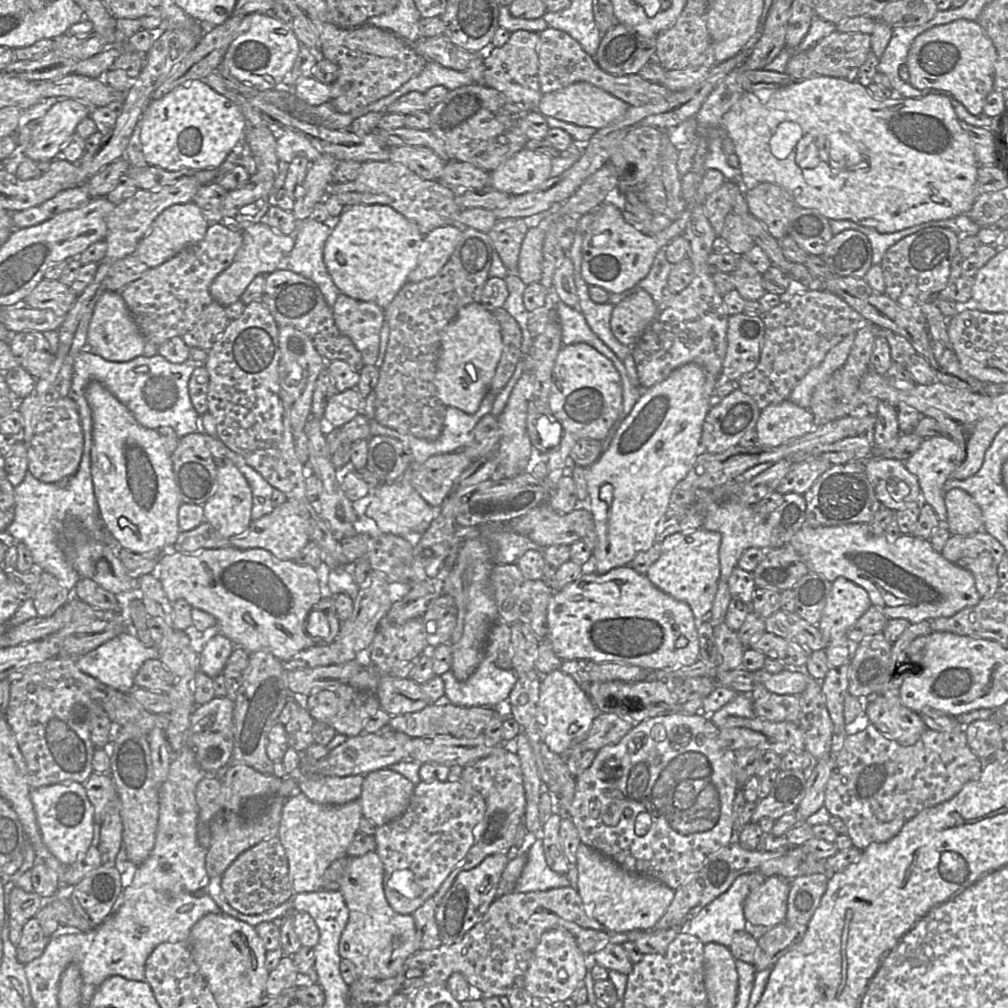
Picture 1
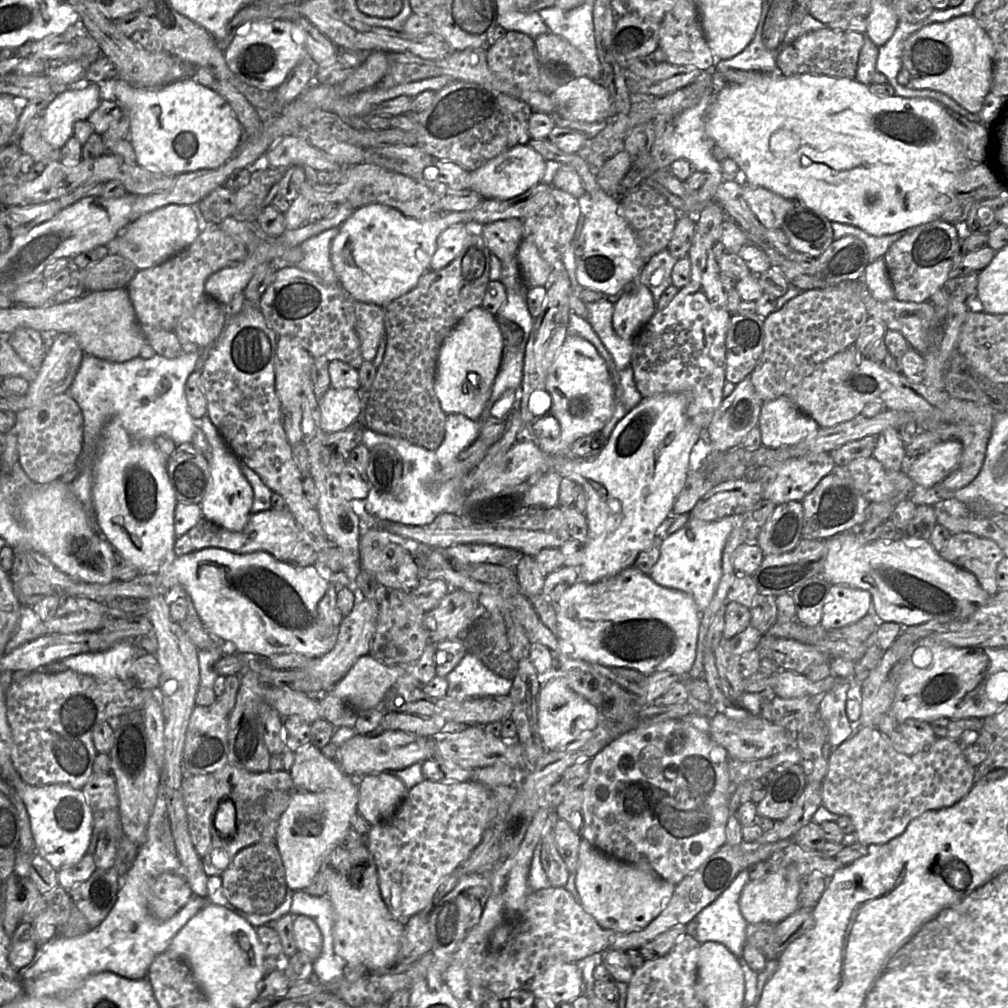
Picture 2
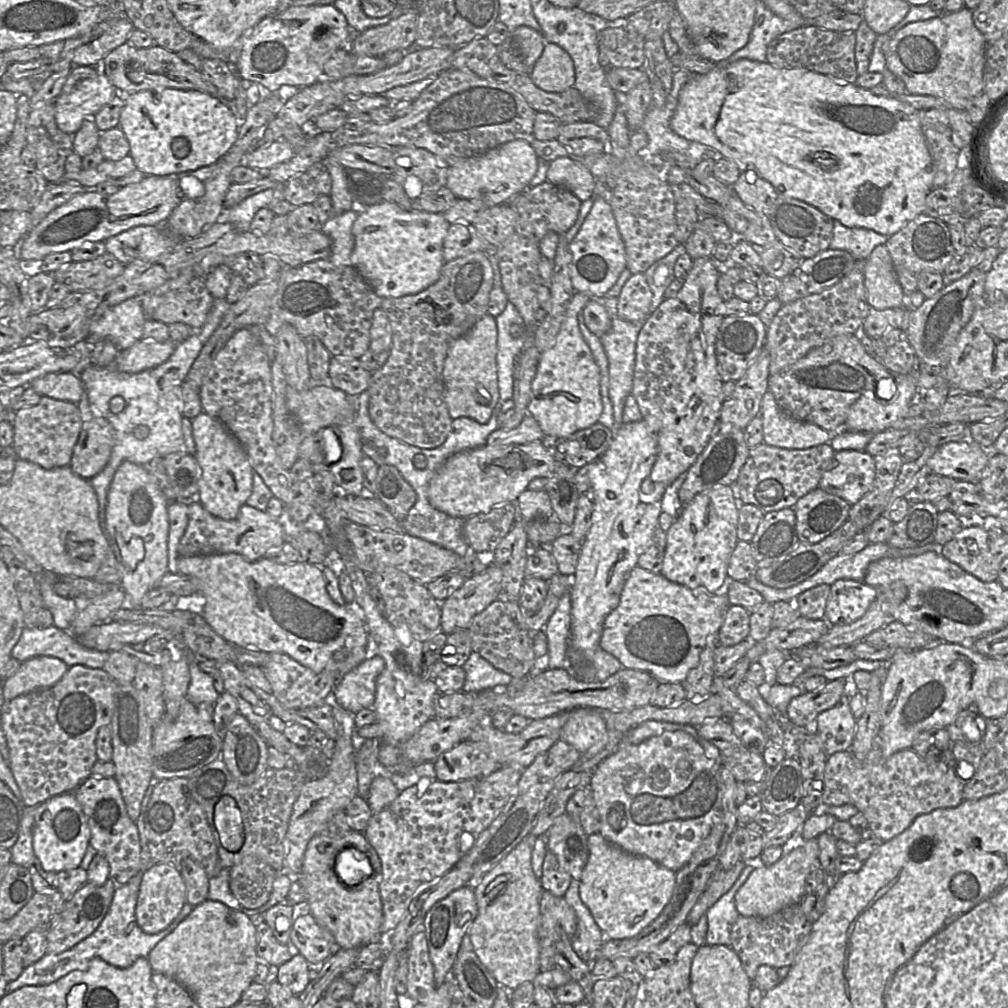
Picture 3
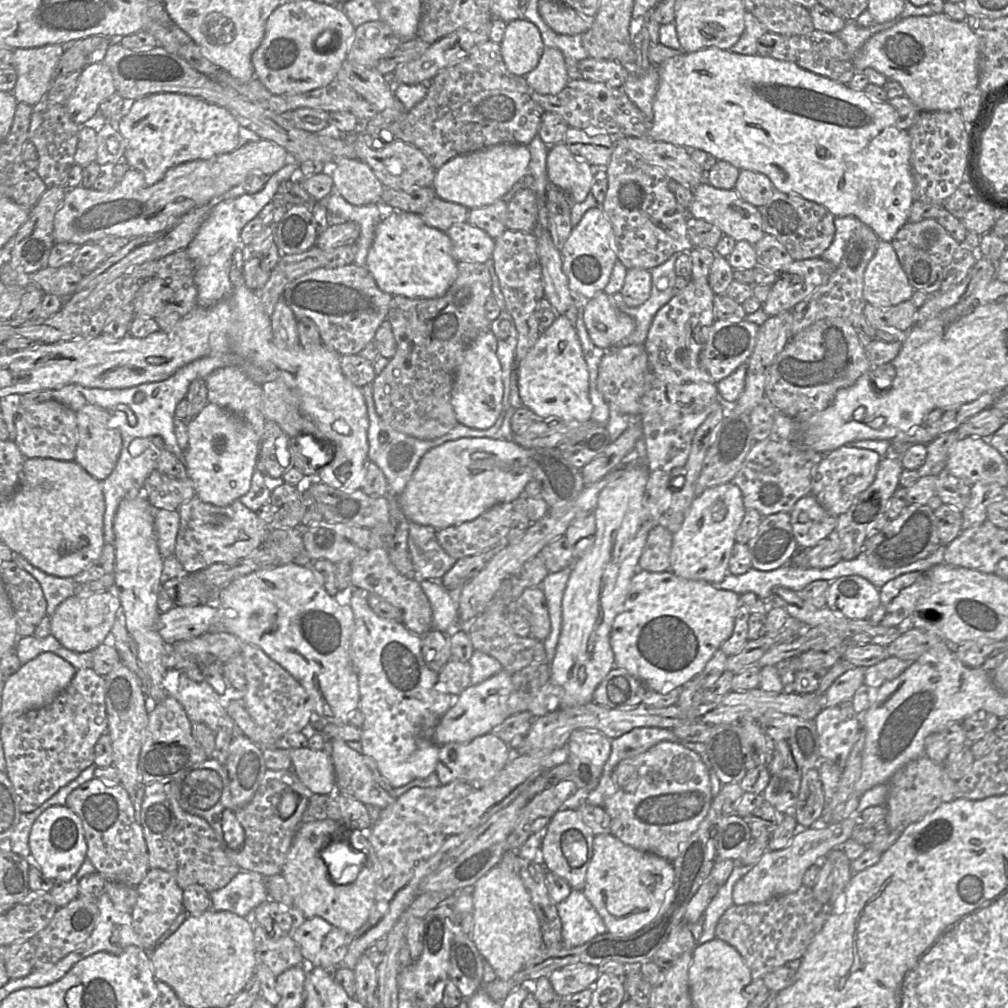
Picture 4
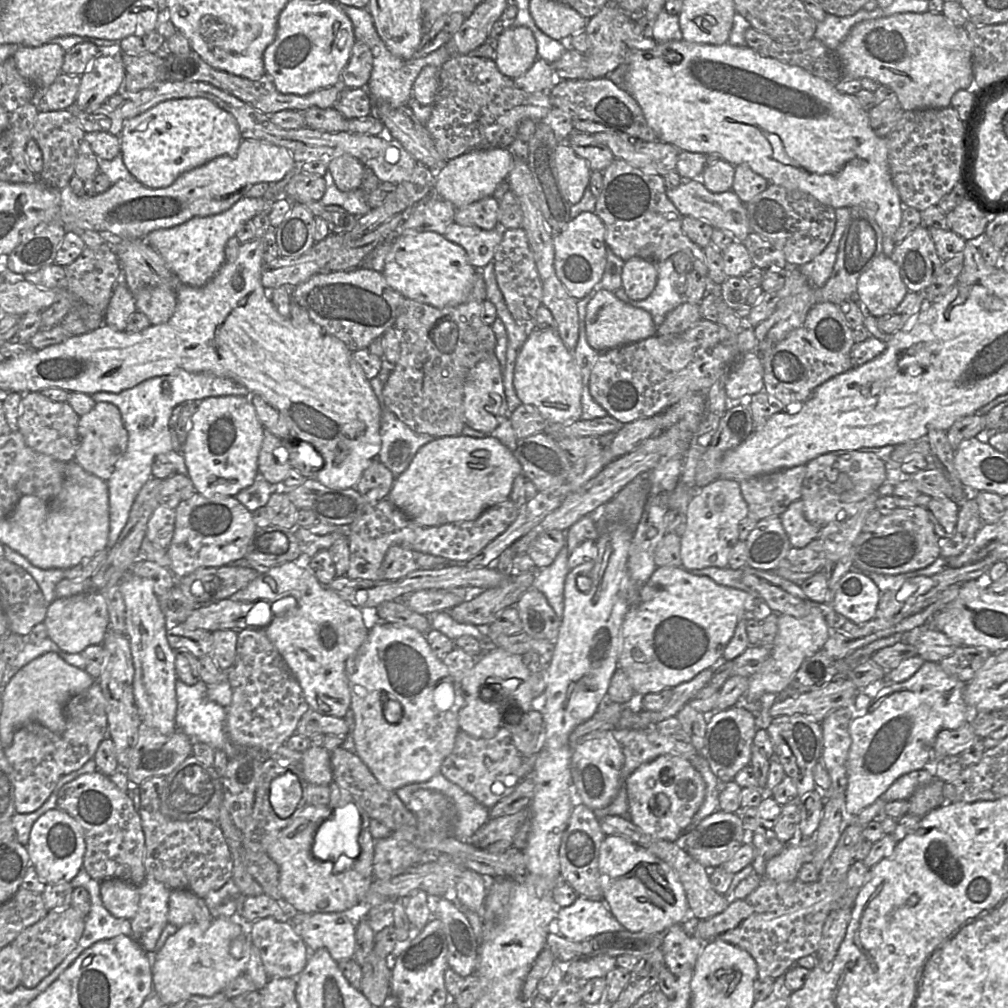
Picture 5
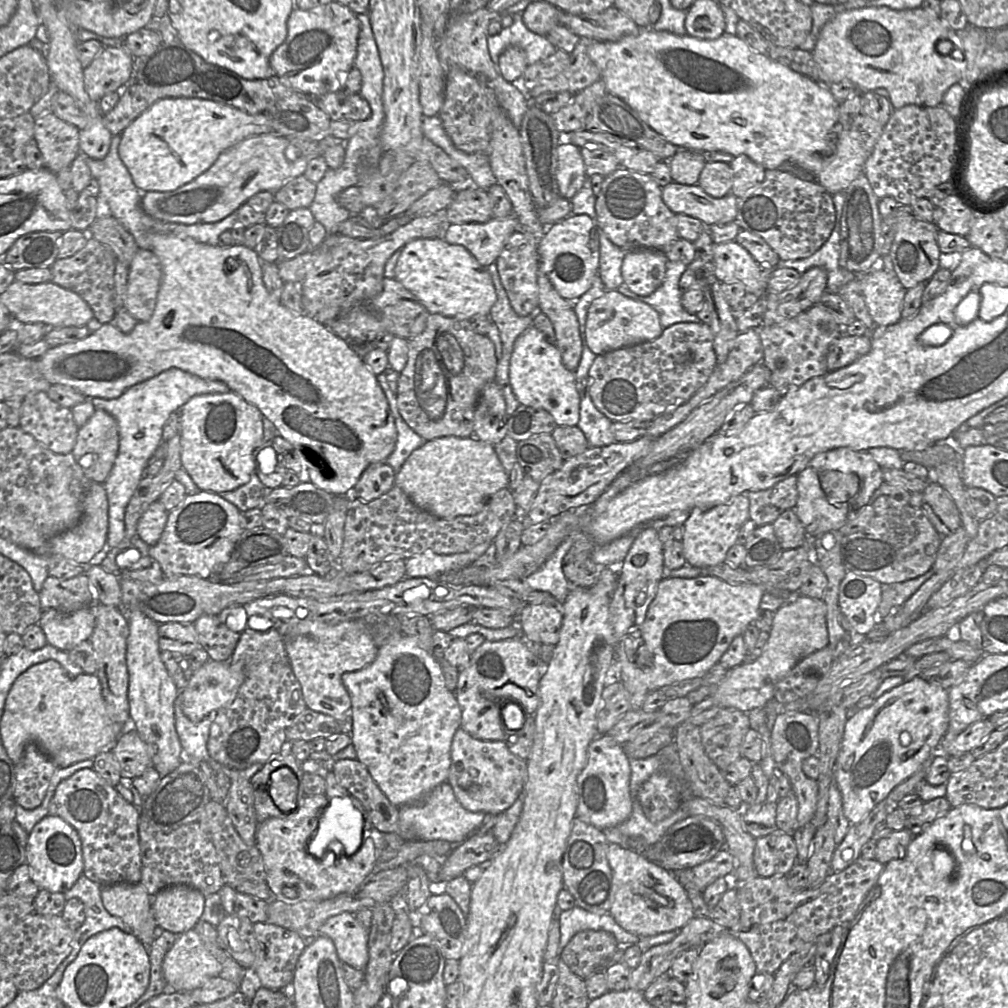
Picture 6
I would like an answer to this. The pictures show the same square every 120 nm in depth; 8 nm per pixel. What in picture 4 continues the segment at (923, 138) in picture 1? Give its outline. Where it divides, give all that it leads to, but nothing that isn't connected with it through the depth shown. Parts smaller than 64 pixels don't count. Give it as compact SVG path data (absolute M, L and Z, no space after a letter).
M708 47L692 53L682 53L659 66L659 83L653 101L653 120L649 137L683 147L693 147L729 162L739 170L765 174L775 188L784 193L798 194L804 199L824 206L835 217L854 216L869 226L881 241L892 242L898 230L908 222L913 203L914 180L911 172L911 138L907 130L897 127L898 114L888 101L877 101L864 90L854 90L827 77L815 74L789 61L757 55L742 55Z

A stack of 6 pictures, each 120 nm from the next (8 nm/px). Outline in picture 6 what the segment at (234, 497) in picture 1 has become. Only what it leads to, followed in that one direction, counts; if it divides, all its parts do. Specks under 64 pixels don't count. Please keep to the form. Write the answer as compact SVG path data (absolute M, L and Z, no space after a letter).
M233 391L193 396L179 410L181 465L199 491L216 494L249 482L255 472L254 451L265 440L264 415Z

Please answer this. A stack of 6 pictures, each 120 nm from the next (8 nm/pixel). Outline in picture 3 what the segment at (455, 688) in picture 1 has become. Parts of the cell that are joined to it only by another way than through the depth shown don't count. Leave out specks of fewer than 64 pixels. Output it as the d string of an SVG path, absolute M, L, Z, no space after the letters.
M475 652L470 654L462 667L466 674L461 690L464 693L503 690L512 680L510 675L494 668L487 660Z

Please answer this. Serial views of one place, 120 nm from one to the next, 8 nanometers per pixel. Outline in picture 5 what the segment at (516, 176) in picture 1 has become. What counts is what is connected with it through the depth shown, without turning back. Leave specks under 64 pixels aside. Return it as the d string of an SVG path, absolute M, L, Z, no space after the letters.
M493 148L464 153L447 161L447 164L437 172L433 193L456 208L492 196L498 184L507 179L515 158L509 148Z

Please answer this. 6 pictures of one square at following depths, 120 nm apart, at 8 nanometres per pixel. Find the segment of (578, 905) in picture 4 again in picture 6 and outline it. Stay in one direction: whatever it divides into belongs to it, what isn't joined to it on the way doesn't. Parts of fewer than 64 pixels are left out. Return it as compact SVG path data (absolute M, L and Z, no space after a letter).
M579 906L560 912L560 941L558 955L571 938L578 932L584 930L604 930L614 935L621 947L634 945L640 938L622 928L609 914L597 914L587 911Z

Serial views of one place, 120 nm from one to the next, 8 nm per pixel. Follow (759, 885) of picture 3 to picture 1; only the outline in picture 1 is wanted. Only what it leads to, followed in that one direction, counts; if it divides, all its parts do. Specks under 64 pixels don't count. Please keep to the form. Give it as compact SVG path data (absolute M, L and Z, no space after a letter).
M769 877L758 889L749 892L744 901L744 915L748 929L753 929L756 935L786 921L789 882Z

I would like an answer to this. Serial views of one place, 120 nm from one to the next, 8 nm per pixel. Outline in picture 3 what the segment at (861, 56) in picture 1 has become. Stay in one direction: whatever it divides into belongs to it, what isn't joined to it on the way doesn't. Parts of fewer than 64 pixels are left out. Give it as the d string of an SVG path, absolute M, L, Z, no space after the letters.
M813 24L785 32L772 40L766 52L767 62L779 68L805 68L833 77L840 82L855 83L855 32L837 32Z

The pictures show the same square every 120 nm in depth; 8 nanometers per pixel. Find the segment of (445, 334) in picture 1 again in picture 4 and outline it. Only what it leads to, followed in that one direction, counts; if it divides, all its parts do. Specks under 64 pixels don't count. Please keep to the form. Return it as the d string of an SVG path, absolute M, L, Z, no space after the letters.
M489 330L469 345L456 369L451 404L458 423L480 430L490 428L501 412L503 393L502 368L497 357L497 339Z

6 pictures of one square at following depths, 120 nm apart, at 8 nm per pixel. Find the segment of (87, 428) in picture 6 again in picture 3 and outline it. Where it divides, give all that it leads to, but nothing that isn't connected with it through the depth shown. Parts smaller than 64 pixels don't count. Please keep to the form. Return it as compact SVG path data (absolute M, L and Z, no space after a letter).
M85 390L77 406L82 428L69 467L81 478L90 480L109 462L115 443L115 431L105 418L93 415Z

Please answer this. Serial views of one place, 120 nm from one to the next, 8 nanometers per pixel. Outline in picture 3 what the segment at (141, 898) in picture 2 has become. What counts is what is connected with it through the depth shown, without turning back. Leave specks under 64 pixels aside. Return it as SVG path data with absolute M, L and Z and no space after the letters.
M141 813L141 817L136 820L141 845L141 869L129 882L116 887L109 910L98 928L71 949L59 954L47 953L34 964L24 968L17 979L7 984L6 993L11 993L23 986L48 985L53 983L74 970L86 969L93 958L100 958L106 963L118 968L128 968L138 958L148 958L152 949L164 936L168 935L168 932L178 923L177 918L175 918L174 921L161 932L157 934L147 934L139 927L136 921L135 910L141 881L144 873L154 865L147 844L144 815L145 814Z

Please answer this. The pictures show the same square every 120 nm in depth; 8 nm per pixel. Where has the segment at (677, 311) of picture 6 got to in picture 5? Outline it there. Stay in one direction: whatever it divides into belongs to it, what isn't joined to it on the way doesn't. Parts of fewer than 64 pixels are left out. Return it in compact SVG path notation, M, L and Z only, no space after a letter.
M669 257L660 263L654 263L657 268L657 283L652 293L644 300L630 299L623 287L613 293L626 304L647 311L656 327L660 326L666 315L685 302L684 296L676 291L676 281L680 274L675 270L672 258Z

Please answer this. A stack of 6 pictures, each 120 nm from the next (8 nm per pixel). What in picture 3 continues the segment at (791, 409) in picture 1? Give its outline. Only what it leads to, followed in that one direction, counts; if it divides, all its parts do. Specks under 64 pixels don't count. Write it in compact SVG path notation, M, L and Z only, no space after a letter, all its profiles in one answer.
M771 391L761 402L764 443L785 449L808 449L821 444L830 444L834 433L814 423L800 421L784 412Z

